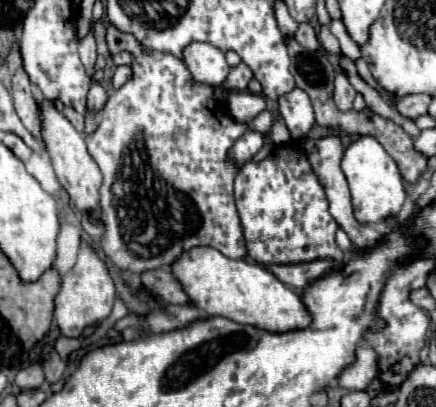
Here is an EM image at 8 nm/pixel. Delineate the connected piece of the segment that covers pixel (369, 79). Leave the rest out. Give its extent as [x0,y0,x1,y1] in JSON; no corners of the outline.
[355,58,387,95]

